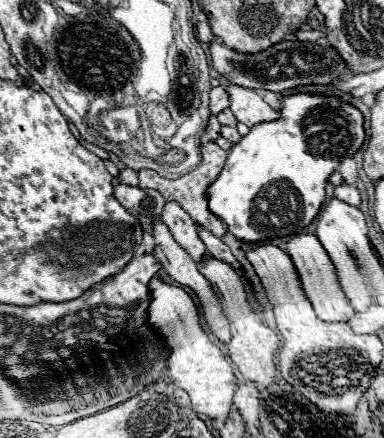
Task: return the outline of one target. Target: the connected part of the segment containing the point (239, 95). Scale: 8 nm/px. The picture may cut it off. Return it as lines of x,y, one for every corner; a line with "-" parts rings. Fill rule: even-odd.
226,84
224,88
230,96
230,110
234,112
238,122
244,122
246,126
256,126
260,122
270,122
280,116
278,110
272,110
256,90
236,84

